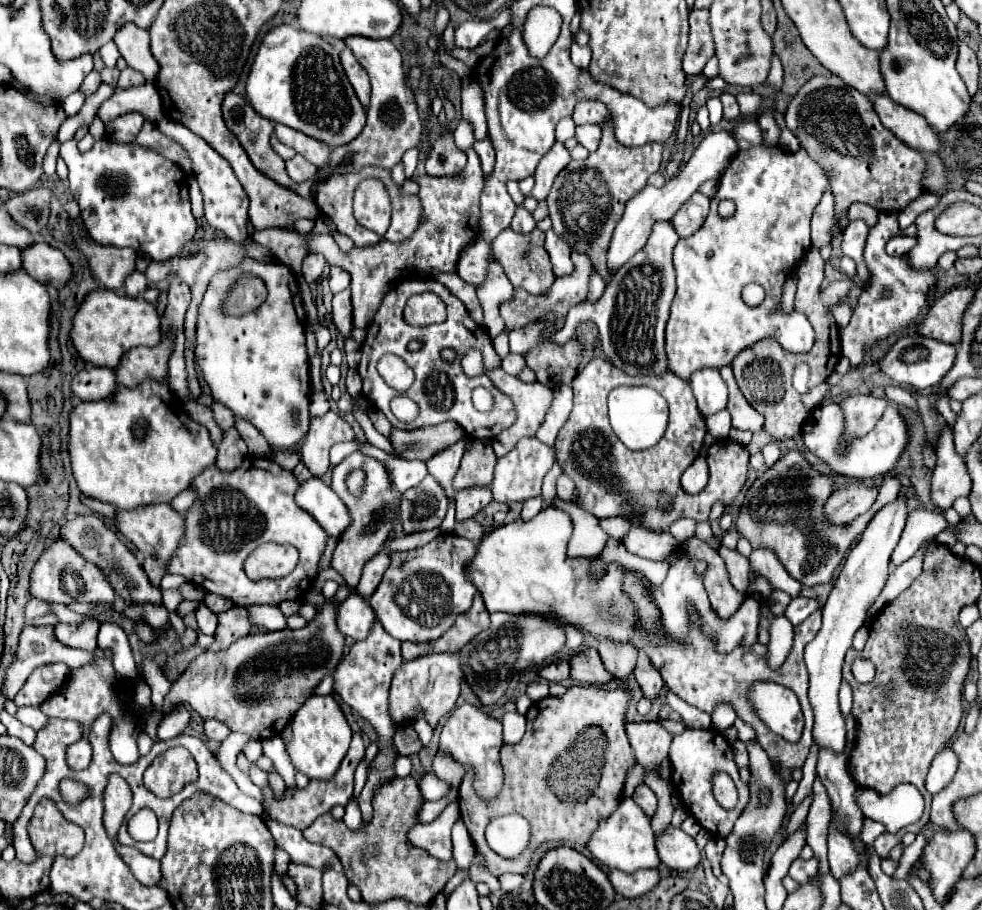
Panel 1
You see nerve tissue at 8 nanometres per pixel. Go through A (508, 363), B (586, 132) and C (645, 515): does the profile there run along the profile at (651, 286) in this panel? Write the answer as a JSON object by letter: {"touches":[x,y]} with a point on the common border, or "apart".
{"A":{"touches":[517,352]},"B":"apart","C":{"touches":[629,374]}}

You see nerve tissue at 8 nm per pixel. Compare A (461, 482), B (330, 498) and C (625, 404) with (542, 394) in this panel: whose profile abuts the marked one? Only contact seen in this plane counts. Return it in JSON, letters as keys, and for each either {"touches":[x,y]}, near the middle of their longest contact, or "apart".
{"A":{"touches":[493,449]},"B":"apart","C":"apart"}

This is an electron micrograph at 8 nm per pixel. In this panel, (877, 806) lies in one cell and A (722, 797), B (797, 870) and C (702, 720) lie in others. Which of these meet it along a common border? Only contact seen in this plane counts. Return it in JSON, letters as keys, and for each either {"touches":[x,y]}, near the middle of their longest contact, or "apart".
{"A":"apart","B":"apart","C":"apart"}

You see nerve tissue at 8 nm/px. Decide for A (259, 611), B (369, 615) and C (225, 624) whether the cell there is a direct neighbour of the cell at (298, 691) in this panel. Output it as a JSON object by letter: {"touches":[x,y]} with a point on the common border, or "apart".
{"A":{"touches":[269,630]},"B":{"touches":[337,620]},"C":{"touches":[230,645]}}

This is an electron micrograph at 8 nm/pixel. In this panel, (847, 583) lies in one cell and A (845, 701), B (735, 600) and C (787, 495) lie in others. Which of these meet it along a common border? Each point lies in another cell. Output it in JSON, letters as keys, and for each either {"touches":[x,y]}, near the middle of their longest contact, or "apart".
{"A":{"touches":[838,700]},"B":"apart","C":{"touches":[876,513]}}

